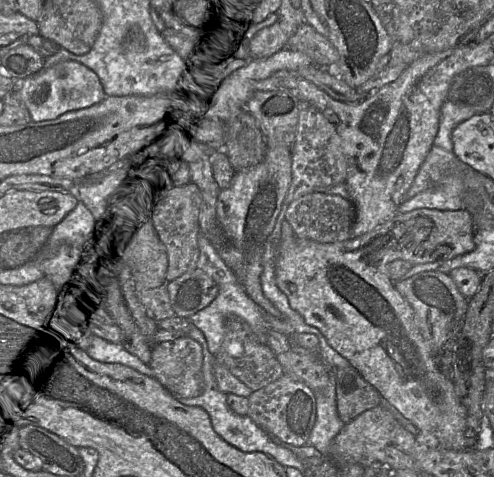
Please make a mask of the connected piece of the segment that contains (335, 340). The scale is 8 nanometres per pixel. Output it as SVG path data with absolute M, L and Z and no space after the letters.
M421 208L405 213L398 212L391 219L377 226L372 231L344 241L320 243L312 240L300 239L295 235L292 238L285 238L279 242L276 260L276 284L287 296L290 307L298 312L308 325L316 327L326 338L329 345L346 358L363 378L375 387L385 400L393 405L406 419L412 422L420 432L429 432L435 435L439 440L439 447L446 450L463 451L473 449L478 443L478 436L475 435L467 424L466 409L457 395L454 382L440 369L435 355L423 339L415 322L413 308L396 289L393 283L394 281L389 277L388 264L394 260L405 260L412 265L450 260L475 249L474 234L475 224L471 214L467 210L443 211Z

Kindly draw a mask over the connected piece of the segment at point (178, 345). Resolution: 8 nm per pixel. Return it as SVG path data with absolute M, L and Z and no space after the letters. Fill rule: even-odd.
M189 336L171 341L156 343L151 348L151 361L148 364L157 379L174 397L193 398L204 389L202 375L203 352L201 345Z

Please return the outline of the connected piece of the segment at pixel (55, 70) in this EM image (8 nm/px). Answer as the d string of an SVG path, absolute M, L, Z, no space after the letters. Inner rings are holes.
M73 60L42 68L38 73L17 81L17 89L35 122L52 120L66 112L90 107L106 97L96 73Z

